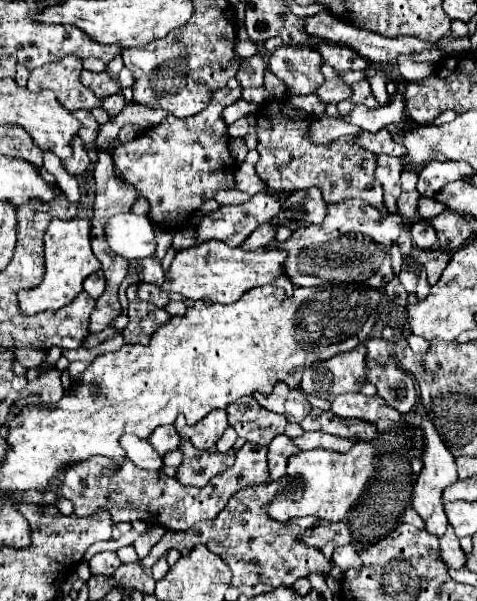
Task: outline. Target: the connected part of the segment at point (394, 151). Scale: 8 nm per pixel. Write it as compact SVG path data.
M380 129L378 133L366 133L362 131L360 135L356 135L356 143L362 145L364 149L372 151L374 155L386 153L392 157L402 157L402 153L406 153L406 149L402 149L402 145L398 145L388 129Z

